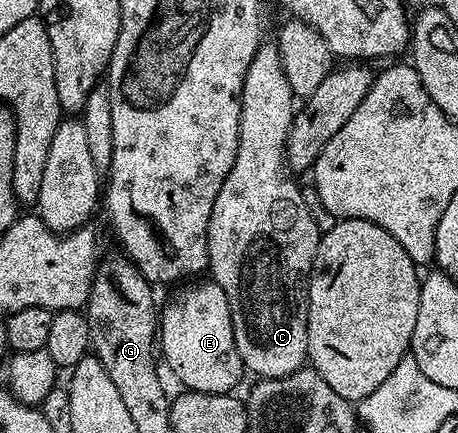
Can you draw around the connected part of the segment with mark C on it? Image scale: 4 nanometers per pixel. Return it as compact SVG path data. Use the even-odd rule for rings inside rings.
M264 40L257 55L253 55L253 63L249 63L249 71L245 71L243 84L243 102L241 103L241 123L239 124L239 142L237 155L229 175L225 175L225 183L221 183L221 191L217 191L217 199L213 199L213 215L209 215L209 231L207 232L207 259L209 273L214 282L225 291L231 304L232 327L235 332L236 349L243 361L243 368L248 374L256 373L256 378L284 377L293 375L293 371L304 368L307 361L307 306L305 304L305 286L309 274L315 264L315 256L319 250L321 236L317 223L313 223L313 215L309 215L309 207L305 207L305 199L300 182L295 182L292 170L287 167L287 136L295 118L297 98L289 87L289 79L285 79L285 71L281 67L279 46L274 40Z

